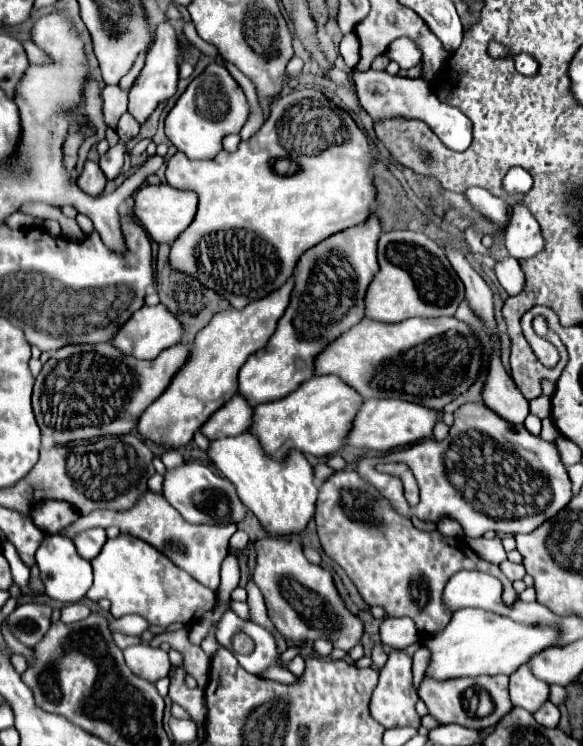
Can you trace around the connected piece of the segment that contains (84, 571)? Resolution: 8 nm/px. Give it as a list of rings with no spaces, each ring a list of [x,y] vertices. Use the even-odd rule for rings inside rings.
[[[46,534],[42,548],[38,548],[38,552],[36,552],[36,564],[40,568],[40,576],[42,576],[42,582],[46,586],[46,594],[54,600],[78,602],[86,596],[88,588],[92,586],[92,566],[88,560],[84,560],[78,554],[74,542],[68,538]]]

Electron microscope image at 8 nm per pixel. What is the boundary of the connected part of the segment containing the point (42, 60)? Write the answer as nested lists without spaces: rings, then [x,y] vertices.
[[[31,40],[22,41],[24,44],[24,49],[26,50],[26,54],[28,56],[28,60],[31,64],[48,64],[51,62],[51,58],[38,46],[36,46]]]

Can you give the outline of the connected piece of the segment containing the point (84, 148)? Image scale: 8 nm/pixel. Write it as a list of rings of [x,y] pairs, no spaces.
[[[88,76],[88,82],[84,84],[82,100],[84,100],[84,112],[86,112],[86,116],[92,120],[92,124],[96,126],[97,130],[96,135],[88,137],[87,140],[85,138],[78,151],[79,158],[76,168],[74,168],[74,172],[70,174],[72,182],[76,182],[76,180],[78,180],[78,174],[80,174],[80,170],[84,167],[89,150],[94,144],[105,139],[105,133],[107,130],[102,112],[102,92],[100,92],[100,84],[98,84],[92,76]]]

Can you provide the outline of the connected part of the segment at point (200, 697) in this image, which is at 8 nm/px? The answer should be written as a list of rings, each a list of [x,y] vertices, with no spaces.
[[[182,668],[176,670],[176,674],[170,682],[170,694],[168,696],[172,698],[172,702],[180,704],[196,724],[202,724],[206,720],[208,706],[204,700],[204,692],[202,690],[190,690],[184,686],[184,670]]]

